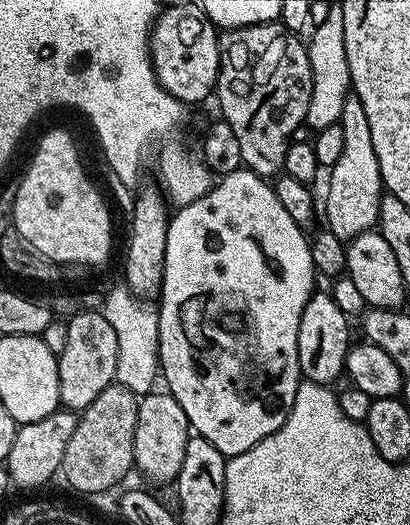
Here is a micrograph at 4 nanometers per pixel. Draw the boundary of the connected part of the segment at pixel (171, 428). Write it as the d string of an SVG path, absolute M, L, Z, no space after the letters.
M152 392L139 398L137 432L135 433L135 465L151 482L174 483L185 460L185 448L189 437L187 417L181 404L166 392Z

